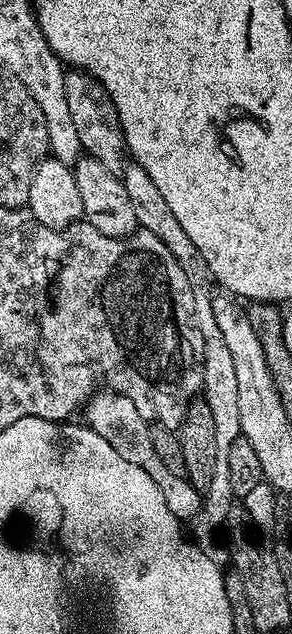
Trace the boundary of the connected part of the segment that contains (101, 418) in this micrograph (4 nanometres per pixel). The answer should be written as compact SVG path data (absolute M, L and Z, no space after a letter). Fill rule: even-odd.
M95 391L84 405L86 427L92 429L96 434L100 434L100 438L104 438L104 442L108 442L108 446L112 446L112 450L116 450L116 454L120 454L120 458L128 458L128 462L132 462L132 466L140 466L140 470L144 470L144 474L148 474L148 478L152 478L152 482L156 482L156 486L160 486L160 494L164 494L164 502L168 502L168 510L172 510L176 519L186 522L197 516L202 510L203 493L196 491L186 481L185 475L172 474L172 470L168 470L168 466L164 466L164 462L160 462L160 458L156 454L156 446L152 446L151 425L142 417L140 410L136 410L136 406L132 406L132 402L119 392L101 391Z

